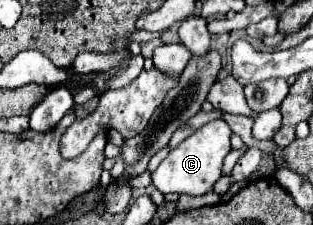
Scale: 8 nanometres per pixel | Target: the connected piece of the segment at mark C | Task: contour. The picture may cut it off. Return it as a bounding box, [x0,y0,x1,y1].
[152,119,232,195]

